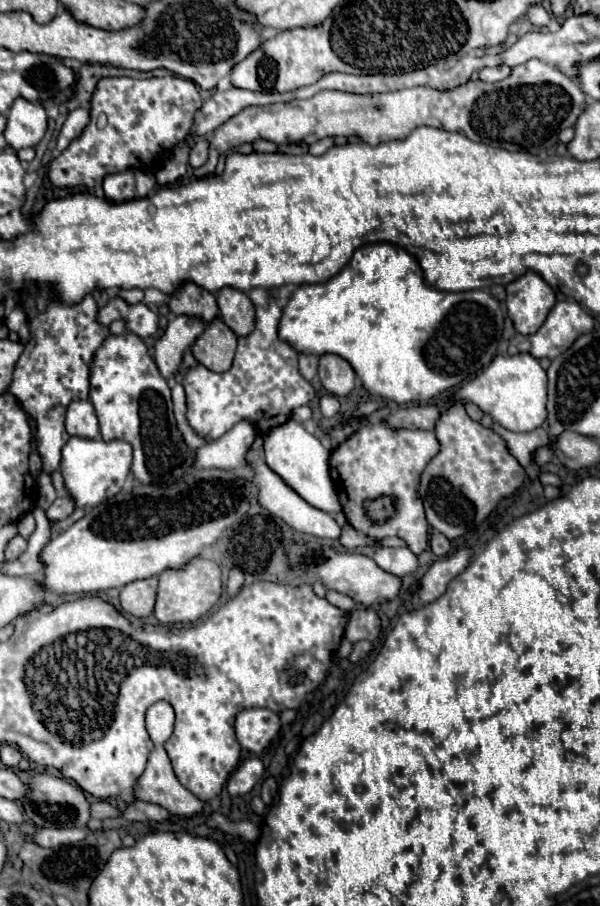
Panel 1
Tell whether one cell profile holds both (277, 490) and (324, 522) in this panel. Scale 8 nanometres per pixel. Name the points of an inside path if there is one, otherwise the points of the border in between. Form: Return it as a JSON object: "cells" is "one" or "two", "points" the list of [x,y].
{"cells":"one","points":[[300,515]]}

